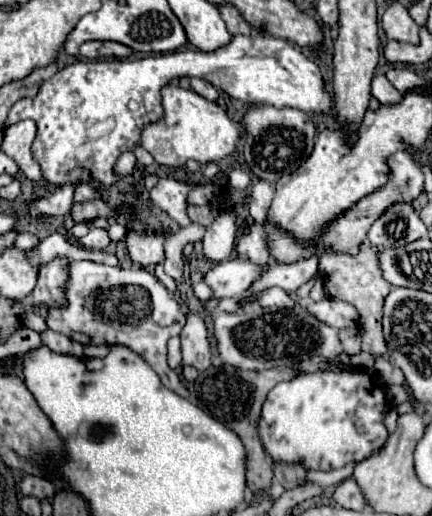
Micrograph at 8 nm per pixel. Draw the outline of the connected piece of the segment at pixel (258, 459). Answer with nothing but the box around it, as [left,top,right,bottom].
[191,366,297,494]

